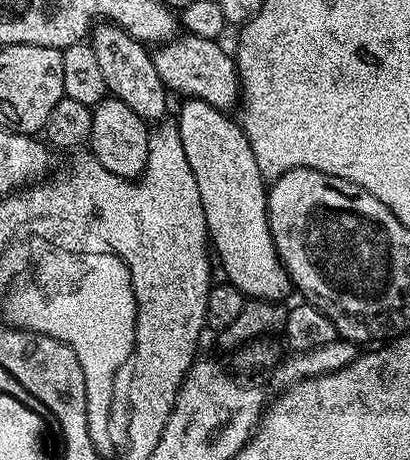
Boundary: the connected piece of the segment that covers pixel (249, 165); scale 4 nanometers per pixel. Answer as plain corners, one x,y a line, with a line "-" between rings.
191,98
185,99
183,103
184,105
182,105
180,108
180,120
178,119
180,137
182,138
182,150
186,150
186,162
190,162
190,170
194,174
194,182
198,182
198,194
200,195
200,201
202,202
202,210
204,211
204,217
206,218
206,226
208,227
208,239
210,241
211,247
214,249
215,259
218,261
218,264
218,259
220,259
220,264
222,267
224,267
225,274
228,275
225,276
227,283
234,285
234,287
236,287
236,289
238,289
238,291
242,293
245,298
251,298
254,300
274,300
277,302
283,301
283,296
286,295
288,291
291,293
293,291
294,285
292,283
291,278
288,277
287,270
284,269
284,263
280,261
280,255
278,254
278,250
274,246
274,238
270,234
270,226
268,225
268,188
266,187
266,181
264,175
262,174
262,170
258,170
258,158
254,154
254,150
252,149
252,143
246,138
246,134
244,133
243,128
240,127
239,123
237,123
237,121
233,119
233,117
231,120
231,118
228,117
231,115
225,114
223,111
221,111
221,109
215,108
214,106
210,106
206,102
202,102
201,100
193,100

